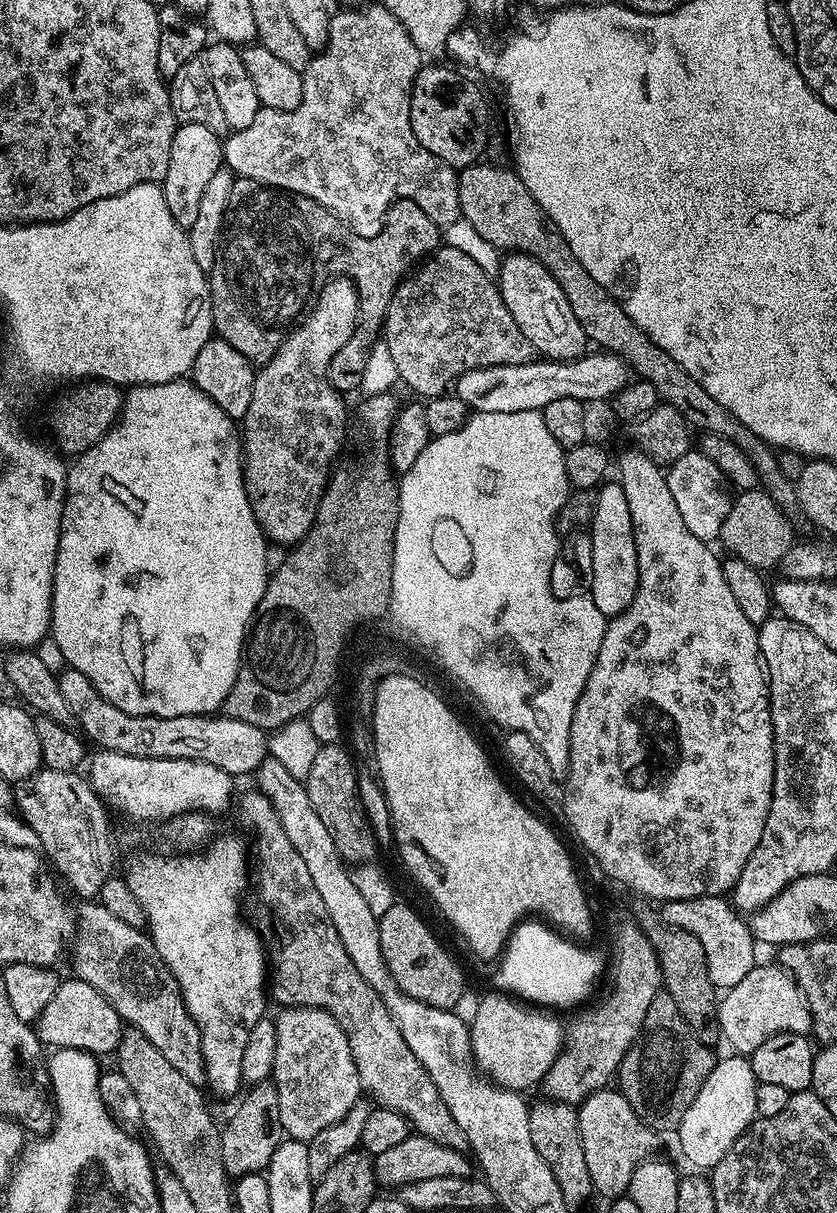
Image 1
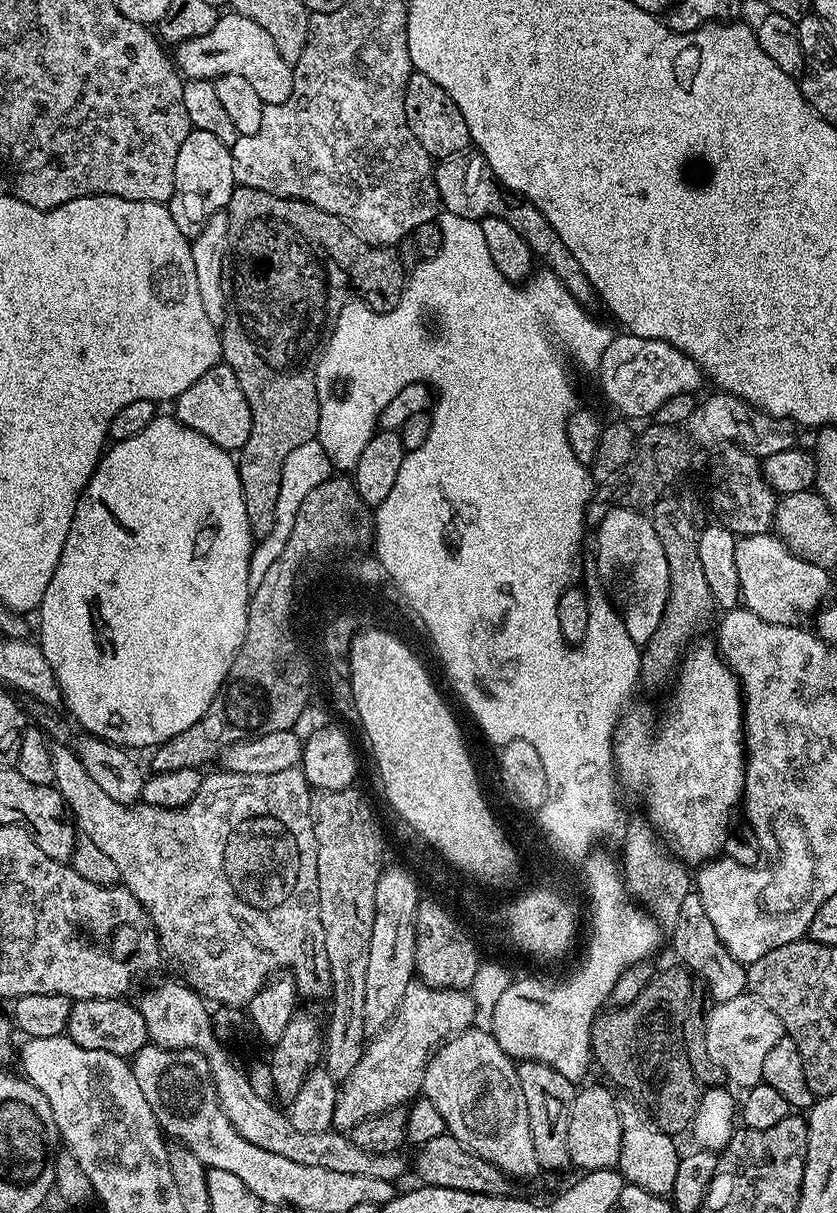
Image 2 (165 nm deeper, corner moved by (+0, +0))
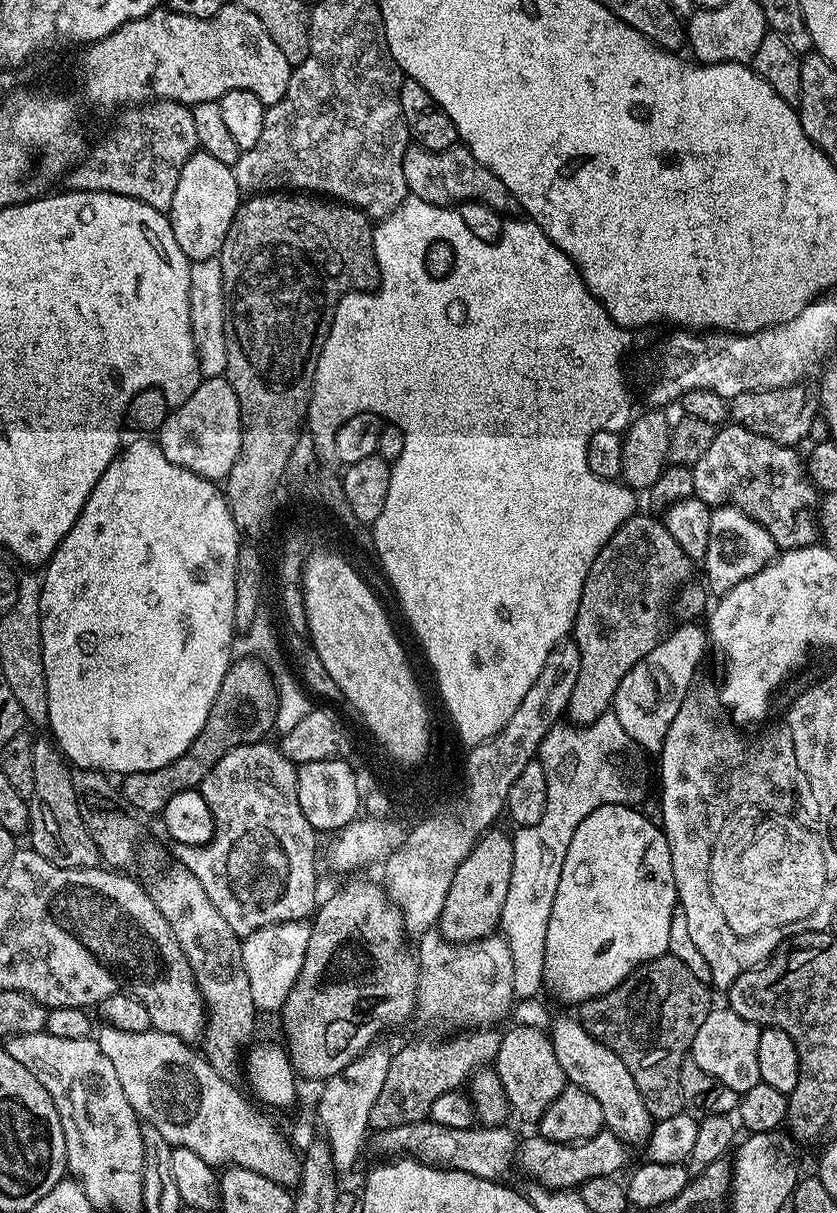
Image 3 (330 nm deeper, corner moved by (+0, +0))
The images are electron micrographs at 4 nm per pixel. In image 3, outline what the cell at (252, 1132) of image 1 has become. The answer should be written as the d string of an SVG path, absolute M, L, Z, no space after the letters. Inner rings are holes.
M356 880L353 884L338 889L325 904L323 901L317 907L311 917L312 933L310 934L310 942L306 946L306 958L302 958L302 970L298 970L298 982L294 982L294 990L290 990L282 1009L284 1036L288 1039L286 1051L295 1068L297 1077L303 1078L305 1076L306 1079L317 1080L317 1082L329 1080L334 1074L346 1070L346 1066L350 1066L350 1062L354 1062L354 1058L358 1058L373 1047L377 1043L376 1035L379 1032L384 1032L387 1028L402 1027L416 1012L416 998L420 995L420 962L414 955L413 949L411 952L410 949L404 948L406 929L400 907L392 903L387 891L379 883L376 884L371 884L368 880Z

